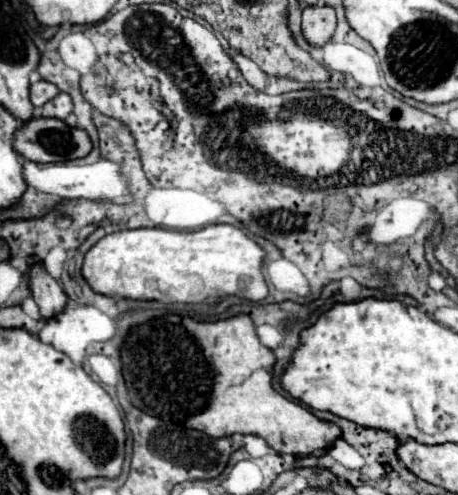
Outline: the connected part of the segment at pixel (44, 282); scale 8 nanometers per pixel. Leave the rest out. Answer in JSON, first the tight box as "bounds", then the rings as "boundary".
{"bounds":[29,263,65,319],"boundary":[[[43,263],[29,267],[29,287],[43,319],[55,317],[65,307],[65,291],[57,279],[53,279]]]}

